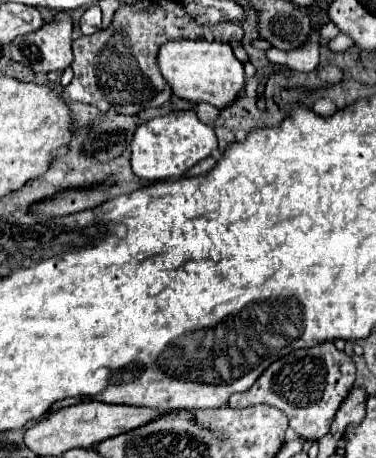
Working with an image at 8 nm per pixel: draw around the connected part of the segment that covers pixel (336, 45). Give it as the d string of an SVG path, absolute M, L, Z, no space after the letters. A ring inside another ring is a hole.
M340 32L335 38L330 40L328 47L334 52L344 52L353 45L353 40Z

